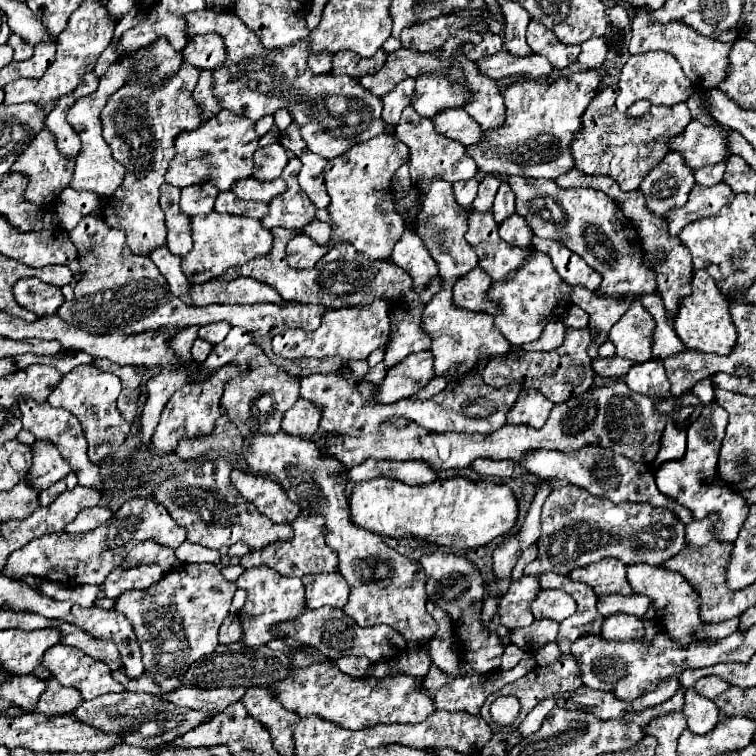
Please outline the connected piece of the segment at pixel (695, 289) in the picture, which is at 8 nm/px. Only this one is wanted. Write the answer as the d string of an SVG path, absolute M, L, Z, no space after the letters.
M696 270L692 278L692 294L682 300L680 310L674 318L674 330L678 338L684 342L686 348L698 350L698 352L714 352L714 354L730 354L730 350L736 344L738 332L730 316L728 298L720 294L714 278L706 274L704 270Z

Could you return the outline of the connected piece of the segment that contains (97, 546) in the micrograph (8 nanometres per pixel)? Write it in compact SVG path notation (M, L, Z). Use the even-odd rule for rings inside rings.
M152 496L148 498L134 498L126 502L112 520L104 522L92 532L86 534L46 534L40 538L34 538L24 548L10 554L6 568L2 570L8 578L22 578L26 574L46 578L50 582L60 582L64 586L80 586L80 584L102 584L106 580L106 574L110 574L116 566L120 566L126 558L126 554L144 540L154 540L162 546L168 546L176 550L186 540L186 530L178 526L168 510L154 502Z

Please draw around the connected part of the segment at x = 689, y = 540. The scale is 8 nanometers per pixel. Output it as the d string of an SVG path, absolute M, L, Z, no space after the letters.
M710 514L704 520L694 520L686 526L686 544L688 546L704 546L714 540L714 522L716 514Z

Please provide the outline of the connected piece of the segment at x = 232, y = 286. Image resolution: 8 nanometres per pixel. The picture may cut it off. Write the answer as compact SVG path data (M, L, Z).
M236 278L232 282L220 282L220 280L210 280L204 284L194 284L190 286L192 300L196 306L206 306L206 304L256 304L256 302L270 302L270 304L282 304L282 296L262 284L254 282L252 278Z

